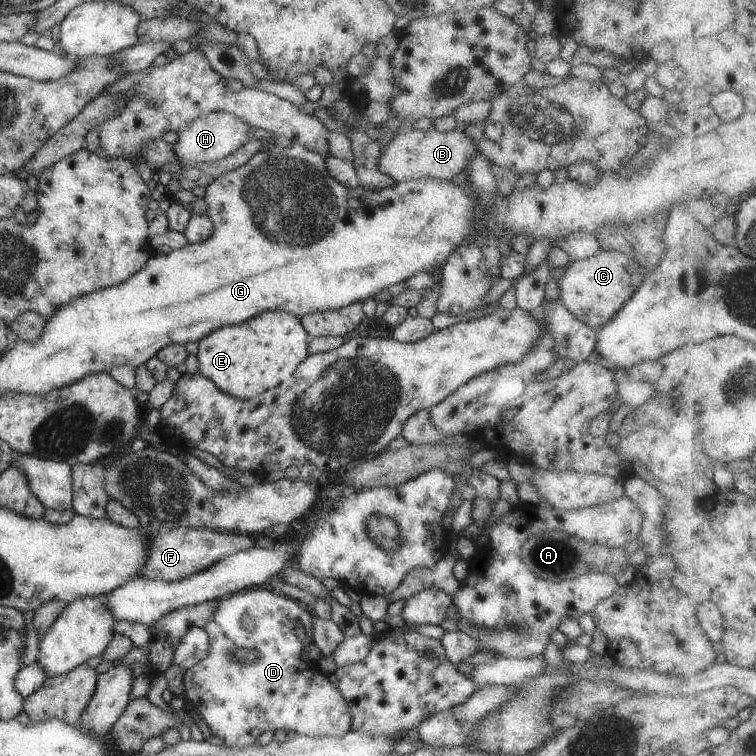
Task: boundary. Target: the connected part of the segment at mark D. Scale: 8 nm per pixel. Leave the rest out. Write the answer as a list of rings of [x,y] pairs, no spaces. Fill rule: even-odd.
[[[266,586],[243,588],[243,590],[239,590],[239,592],[234,592],[233,594],[226,595],[219,599],[219,604],[217,604],[215,612],[207,618],[207,622],[205,622],[205,626],[202,628],[208,636],[209,652],[207,652],[207,656],[205,656],[203,660],[199,660],[197,664],[193,664],[191,668],[183,669],[182,687],[184,694],[183,700],[185,701],[186,709],[193,710],[199,718],[203,718],[203,722],[205,722],[207,728],[209,728],[210,734],[223,740],[223,745],[237,746],[237,748],[253,745],[255,744],[257,736],[266,730],[271,730],[271,732],[275,732],[275,730],[284,730],[286,733],[292,732],[295,735],[310,737],[340,737],[351,730],[349,706],[347,706],[347,703],[343,700],[339,690],[331,686],[327,679],[328,675],[321,672],[319,667],[317,667],[315,663],[310,662],[304,655],[307,645],[303,644],[303,641],[299,640],[299,638],[295,636],[295,632],[293,632],[293,624],[295,624],[295,622],[301,622],[303,632],[305,632],[307,638],[312,638],[312,616],[313,613],[310,611],[310,608],[305,607],[300,601],[275,593]],[[245,614],[247,614],[247,620],[251,622],[251,628],[247,628],[247,630],[245,629]],[[241,648],[255,650],[257,658],[255,658],[253,662],[249,662],[249,664],[247,664],[247,662],[237,662],[237,660],[234,660],[233,656],[235,656],[235,652],[237,652],[237,650],[241,650]]]

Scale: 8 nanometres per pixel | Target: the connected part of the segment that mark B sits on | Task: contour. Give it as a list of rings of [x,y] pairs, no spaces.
[[[433,128],[428,130],[399,129],[387,144],[381,146],[381,156],[378,168],[381,174],[391,176],[396,182],[401,180],[419,180],[419,178],[437,178],[437,180],[450,180],[459,173],[467,160],[477,151],[473,140],[463,131],[457,129],[451,132],[439,132]]]

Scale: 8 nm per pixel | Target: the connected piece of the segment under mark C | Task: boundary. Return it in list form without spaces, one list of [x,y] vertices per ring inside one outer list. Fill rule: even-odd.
[[[599,249],[593,256],[571,261],[557,281],[559,298],[571,316],[591,329],[599,329],[637,290],[644,275],[625,253]]]

